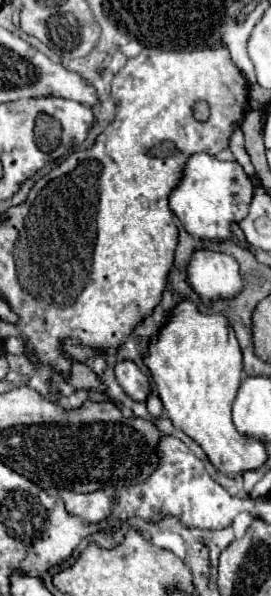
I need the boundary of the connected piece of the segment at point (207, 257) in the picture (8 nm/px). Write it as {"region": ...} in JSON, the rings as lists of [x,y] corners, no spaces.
{"region":[[[206,248],[194,252],[188,264],[188,282],[202,300],[232,298],[242,288],[238,262],[228,254]]]}

